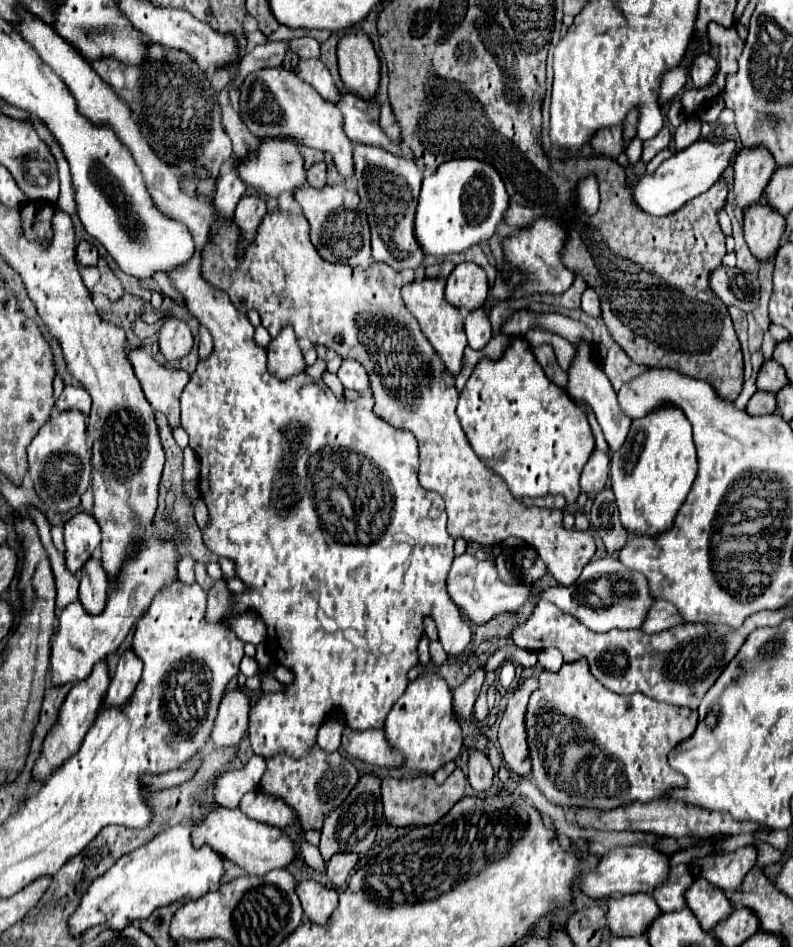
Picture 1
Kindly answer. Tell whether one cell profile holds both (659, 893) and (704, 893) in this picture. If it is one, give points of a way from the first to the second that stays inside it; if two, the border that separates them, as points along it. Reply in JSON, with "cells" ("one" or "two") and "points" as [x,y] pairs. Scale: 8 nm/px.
{"cells":"two","points":[[686,907],[684,894],[686,893],[686,888],[690,886],[692,882],[695,882],[696,876]]}

